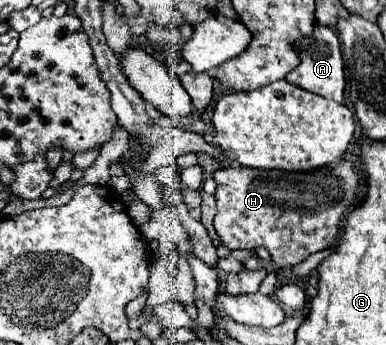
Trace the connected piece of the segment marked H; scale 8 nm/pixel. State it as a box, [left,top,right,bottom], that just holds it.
[213,160,361,270]

